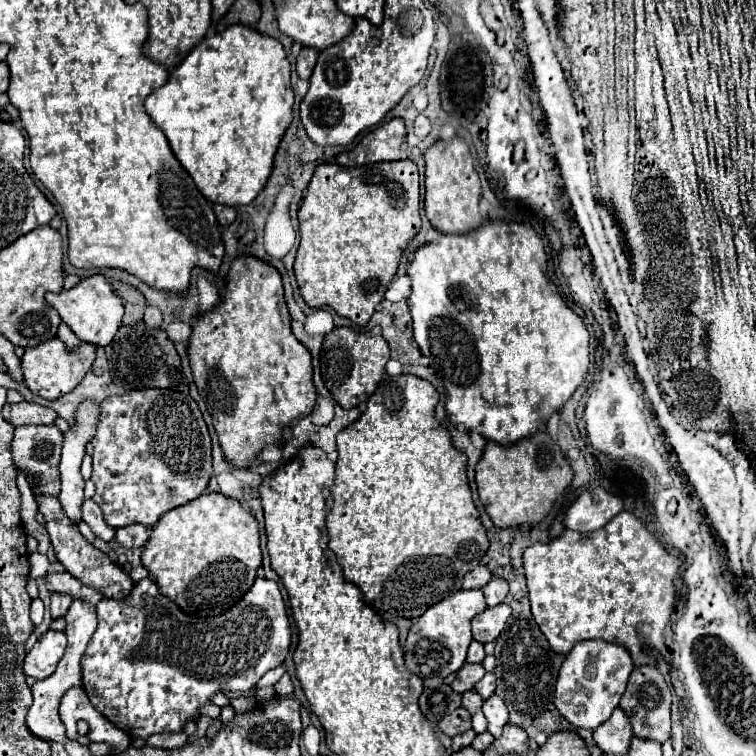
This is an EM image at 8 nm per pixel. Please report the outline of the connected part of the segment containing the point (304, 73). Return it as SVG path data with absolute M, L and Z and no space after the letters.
M304 46L300 50L300 56L296 60L296 72L302 80L308 80L312 70L314 70L314 64L316 64L316 58L318 58L318 50L316 48L308 48Z

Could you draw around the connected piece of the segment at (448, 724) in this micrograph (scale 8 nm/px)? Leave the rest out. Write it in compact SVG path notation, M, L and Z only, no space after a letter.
M458 708L458 710L454 710L452 714L444 716L444 718L438 722L438 726L440 726L440 730L442 730L446 736L454 738L456 734L462 734L462 732L470 730L470 728L472 728L472 722L470 722L468 710L466 710L466 708Z

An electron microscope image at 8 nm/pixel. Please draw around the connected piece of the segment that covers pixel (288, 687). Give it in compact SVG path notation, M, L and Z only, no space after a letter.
M284 674L276 684L274 684L274 690L278 696L292 696L294 694L294 688L292 688L292 680L288 674Z

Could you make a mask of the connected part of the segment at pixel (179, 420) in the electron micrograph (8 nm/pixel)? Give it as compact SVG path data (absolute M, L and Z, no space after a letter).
M130 390L122 396L108 396L102 402L100 424L92 440L94 446L94 470L92 480L96 484L94 502L102 508L104 520L114 526L154 526L162 514L196 500L208 488L212 478L212 446L208 426L190 396L180 396L174 390Z

